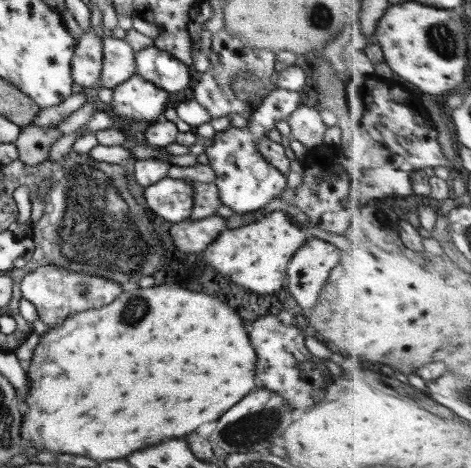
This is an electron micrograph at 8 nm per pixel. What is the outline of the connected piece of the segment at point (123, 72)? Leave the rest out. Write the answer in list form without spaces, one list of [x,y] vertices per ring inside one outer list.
[[[112,36],[97,39],[101,40],[101,73],[99,73],[94,89],[109,88],[112,90],[117,84],[121,84],[127,77],[134,74],[135,52],[123,39]]]

